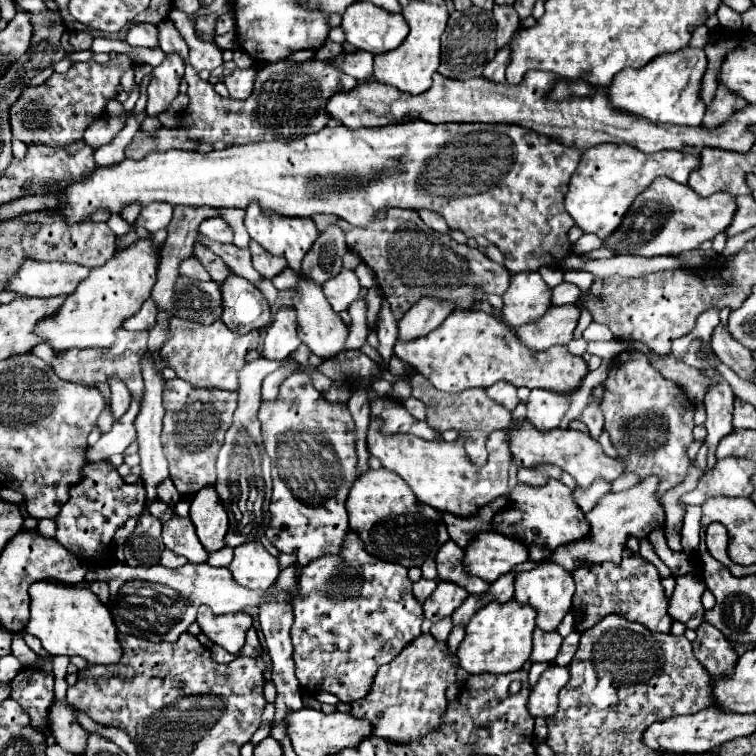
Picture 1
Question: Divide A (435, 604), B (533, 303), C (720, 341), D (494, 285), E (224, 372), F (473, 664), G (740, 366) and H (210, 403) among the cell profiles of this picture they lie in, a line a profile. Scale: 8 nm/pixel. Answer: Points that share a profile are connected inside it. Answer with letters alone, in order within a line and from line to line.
A
B
C G
D
E
F
H

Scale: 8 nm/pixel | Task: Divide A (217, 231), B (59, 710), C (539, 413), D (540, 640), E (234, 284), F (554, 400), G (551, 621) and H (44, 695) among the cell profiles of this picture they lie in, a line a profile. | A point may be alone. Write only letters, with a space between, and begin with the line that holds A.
A
B
C F
D
E
G
H

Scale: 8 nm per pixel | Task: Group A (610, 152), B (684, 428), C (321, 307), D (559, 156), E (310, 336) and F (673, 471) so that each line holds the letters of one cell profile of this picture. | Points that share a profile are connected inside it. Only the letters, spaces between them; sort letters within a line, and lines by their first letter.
A
B F
C E
D

